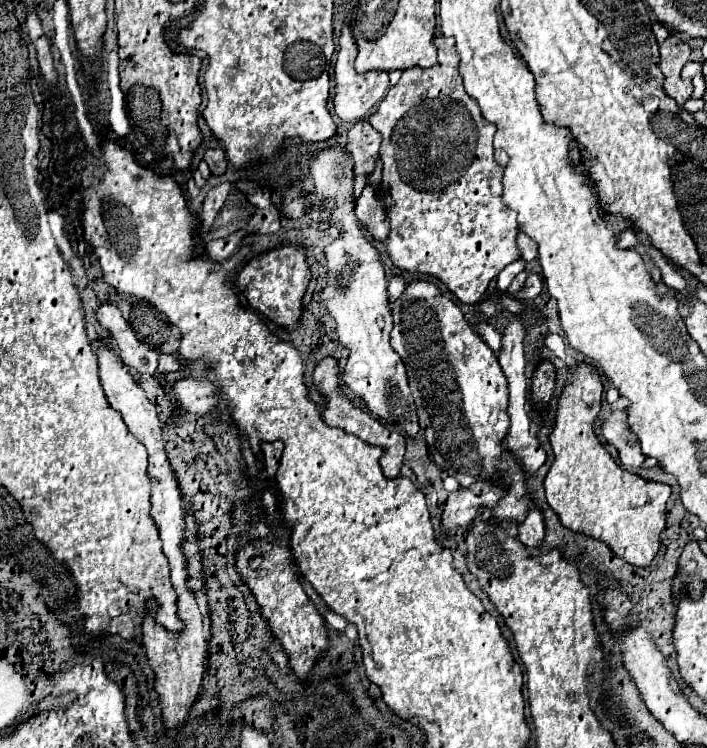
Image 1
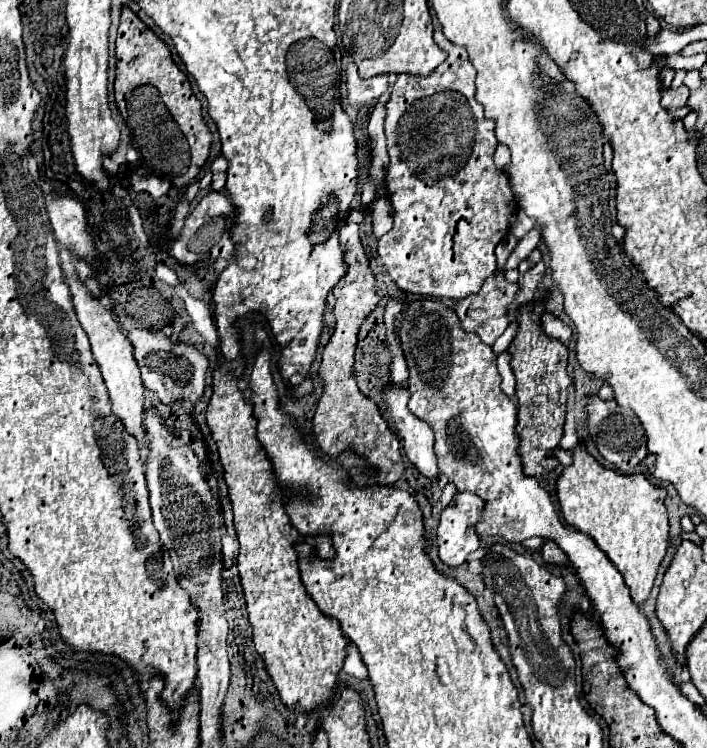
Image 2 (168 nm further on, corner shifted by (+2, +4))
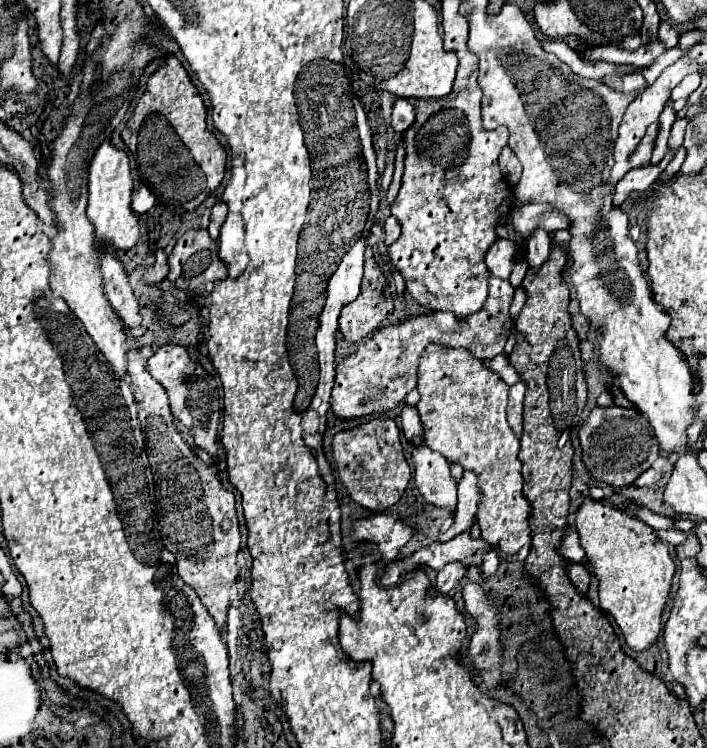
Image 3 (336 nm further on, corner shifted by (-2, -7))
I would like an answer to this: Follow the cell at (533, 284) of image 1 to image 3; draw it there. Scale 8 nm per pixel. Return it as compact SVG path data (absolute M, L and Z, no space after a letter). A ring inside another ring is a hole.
M490 277L488 287L484 307L466 319L458 319L450 311L434 315L410 315L400 323L376 329L366 339L356 343L356 351L338 361L336 383L332 389L332 411L342 419L370 419L370 415L382 415L396 407L400 401L404 401L408 391L416 387L418 359L428 343L462 347L478 359L494 359L498 353L502 353L514 321L510 315L514 287L510 281L498 277Z

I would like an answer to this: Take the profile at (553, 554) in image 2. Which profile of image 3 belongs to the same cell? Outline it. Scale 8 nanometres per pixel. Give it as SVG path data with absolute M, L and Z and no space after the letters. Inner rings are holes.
M568 563L568 577L570 581L576 585L576 589L584 595L588 591L588 583L590 583L590 573L586 571L586 567L582 563Z

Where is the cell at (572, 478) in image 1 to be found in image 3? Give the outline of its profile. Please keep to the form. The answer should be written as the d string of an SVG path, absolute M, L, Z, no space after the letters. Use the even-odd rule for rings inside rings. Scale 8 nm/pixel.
M586 497L576 511L576 529L600 581L600 607L616 619L632 649L648 649L662 631L662 609L672 587L674 561L668 543L658 539L656 531L636 515L610 505L606 499Z

